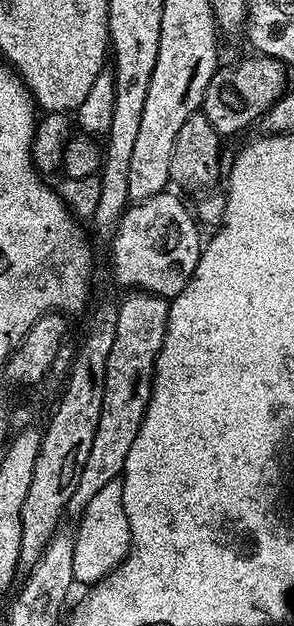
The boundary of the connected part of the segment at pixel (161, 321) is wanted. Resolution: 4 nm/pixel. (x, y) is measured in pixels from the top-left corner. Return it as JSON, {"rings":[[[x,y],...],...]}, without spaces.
{"rings":[[[132,291],[127,301],[119,304],[117,314],[117,330],[113,338],[113,350],[109,350],[109,362],[105,370],[105,398],[101,402],[101,422],[97,422],[97,434],[93,434],[93,447],[89,450],[89,458],[85,458],[81,478],[77,478],[77,490],[73,490],[73,498],[69,498],[66,515],[72,518],[82,516],[85,506],[97,495],[97,490],[109,486],[109,482],[120,479],[123,475],[125,458],[129,458],[129,450],[133,450],[133,438],[137,438],[137,430],[147,413],[147,404],[151,400],[151,382],[155,379],[155,363],[157,354],[165,338],[167,325],[168,301],[152,292]]]}

